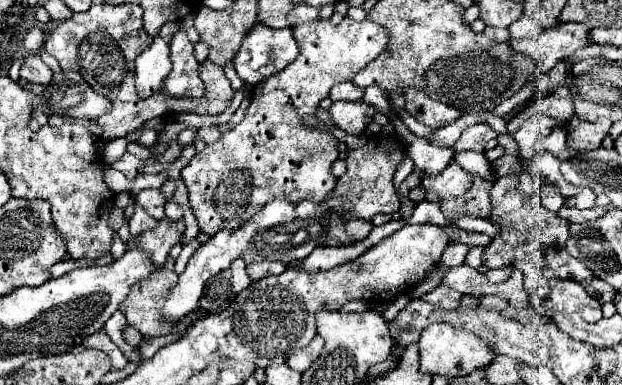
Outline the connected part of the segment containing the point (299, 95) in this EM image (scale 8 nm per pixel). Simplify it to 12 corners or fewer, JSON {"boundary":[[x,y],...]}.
{"boundary":[[350,17],[300,55],[180,173],[198,227],[334,191],[336,139],[304,127],[388,45]]}

